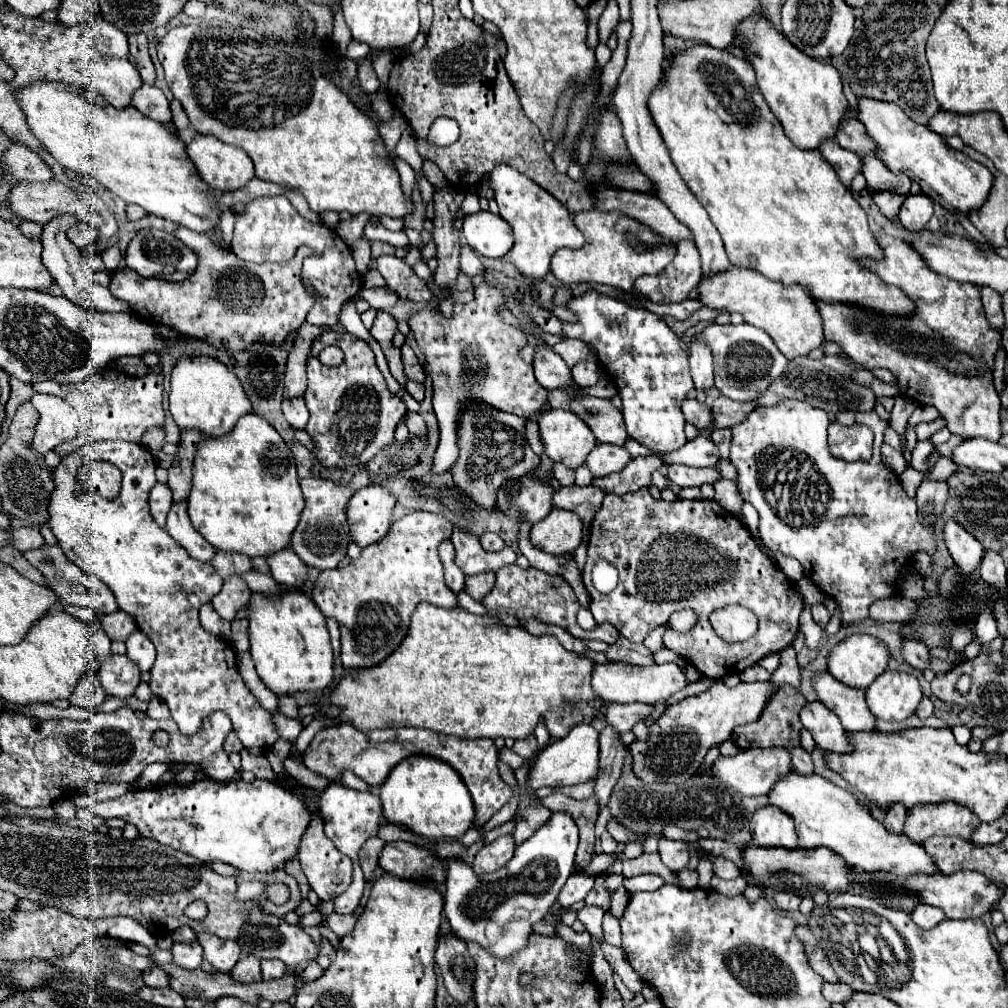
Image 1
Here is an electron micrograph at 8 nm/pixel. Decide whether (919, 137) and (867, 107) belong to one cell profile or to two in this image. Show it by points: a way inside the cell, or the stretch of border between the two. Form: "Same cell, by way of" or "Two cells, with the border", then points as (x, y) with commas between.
Same cell, by way of (890, 138)

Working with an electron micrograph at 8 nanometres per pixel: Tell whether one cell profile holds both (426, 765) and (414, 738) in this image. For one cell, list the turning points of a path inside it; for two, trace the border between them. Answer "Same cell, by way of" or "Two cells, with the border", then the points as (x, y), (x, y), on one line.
Two cells, with the border (388, 776), (389, 772), (401, 760), (414, 755), (429, 755), (450, 764), (459, 772), (463, 780)

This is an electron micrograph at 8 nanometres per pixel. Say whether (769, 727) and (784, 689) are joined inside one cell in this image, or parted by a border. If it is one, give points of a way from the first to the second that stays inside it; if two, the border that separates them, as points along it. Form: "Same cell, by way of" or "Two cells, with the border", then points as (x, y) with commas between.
Same cell, by way of (773, 723)

